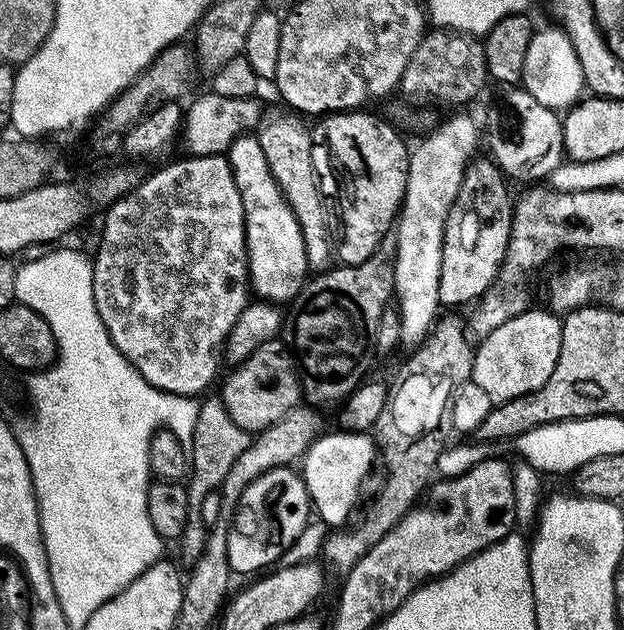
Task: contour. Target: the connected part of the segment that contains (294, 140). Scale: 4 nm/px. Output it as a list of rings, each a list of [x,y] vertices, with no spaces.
[[[295,112],[272,114],[261,121],[255,131],[258,144],[262,144],[262,153],[266,155],[266,164],[270,164],[270,174],[278,184],[284,198],[302,228],[302,244],[306,244],[306,260],[309,267],[324,268],[334,258],[334,238],[328,235],[328,214],[324,211],[325,195],[320,193],[320,177],[314,168],[312,155],[312,132],[307,122]]]

